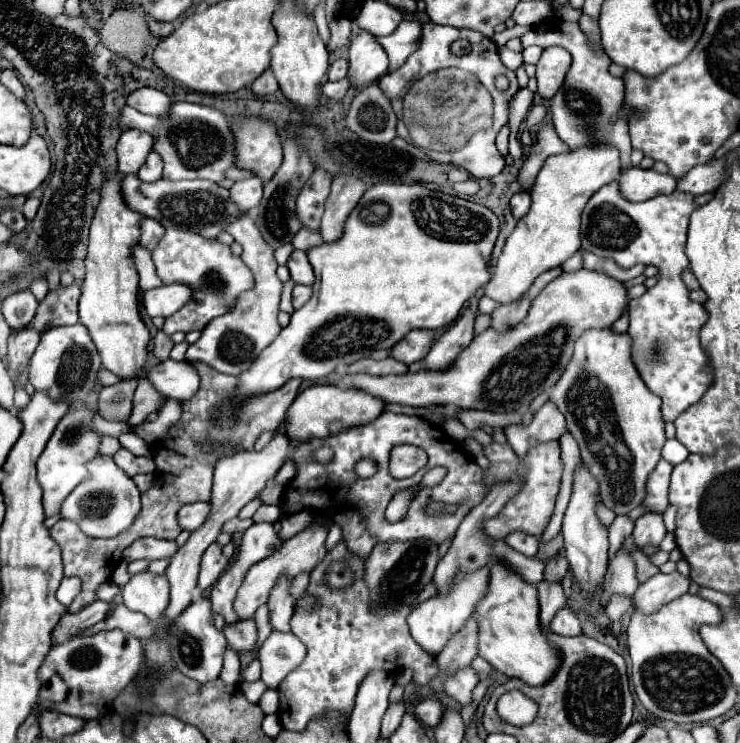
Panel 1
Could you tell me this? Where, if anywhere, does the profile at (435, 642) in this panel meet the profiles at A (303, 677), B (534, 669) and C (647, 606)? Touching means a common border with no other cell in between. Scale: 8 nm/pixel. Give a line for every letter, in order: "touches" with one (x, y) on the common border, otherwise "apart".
A: touches (415, 640)
B: touches (486, 590)
C: apart

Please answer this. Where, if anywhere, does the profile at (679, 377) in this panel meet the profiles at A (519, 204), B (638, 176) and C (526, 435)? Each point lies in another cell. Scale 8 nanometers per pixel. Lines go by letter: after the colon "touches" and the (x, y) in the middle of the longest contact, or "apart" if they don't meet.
A: apart
B: touches (641, 200)
C: apart

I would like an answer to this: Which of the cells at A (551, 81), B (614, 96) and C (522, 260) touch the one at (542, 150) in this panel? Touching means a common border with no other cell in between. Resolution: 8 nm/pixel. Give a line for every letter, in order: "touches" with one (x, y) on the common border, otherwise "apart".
A: apart
B: touches (559, 136)
C: touches (542, 167)

